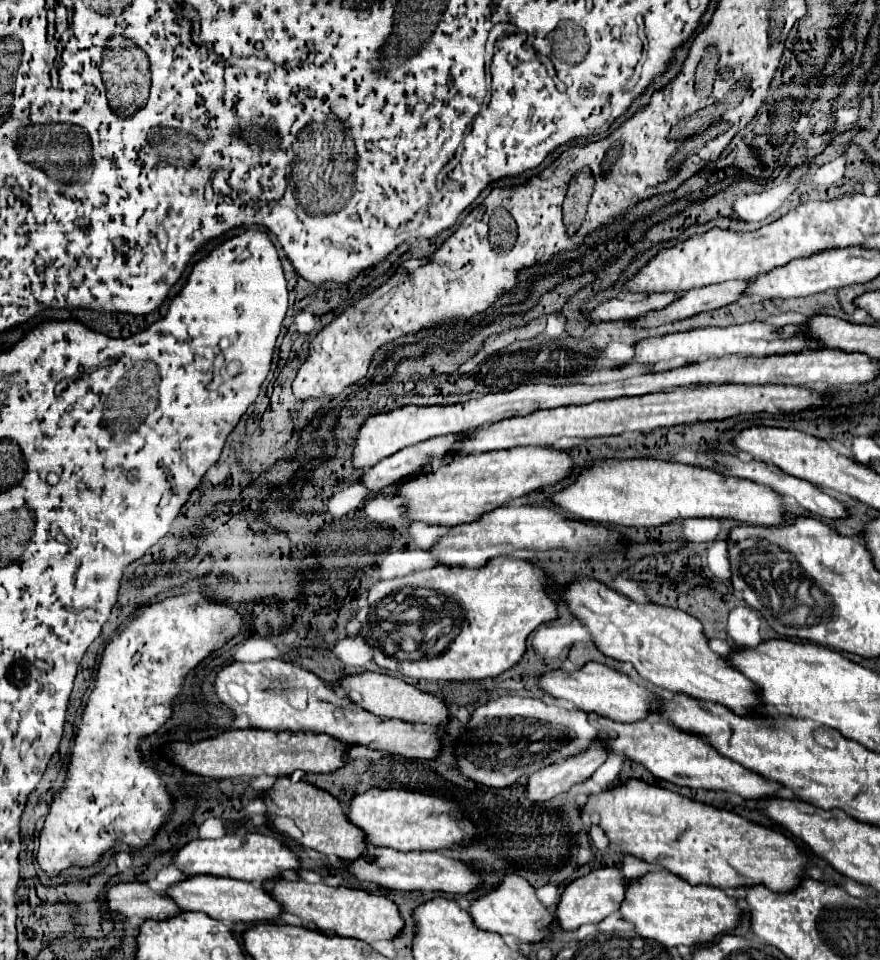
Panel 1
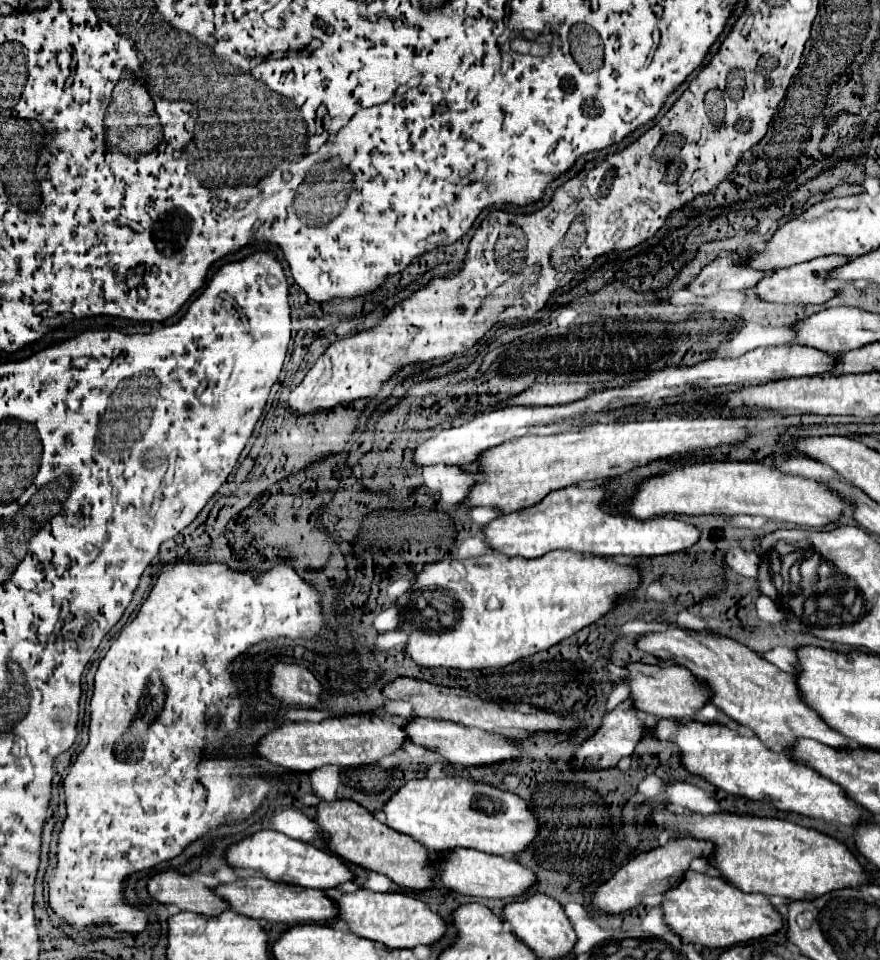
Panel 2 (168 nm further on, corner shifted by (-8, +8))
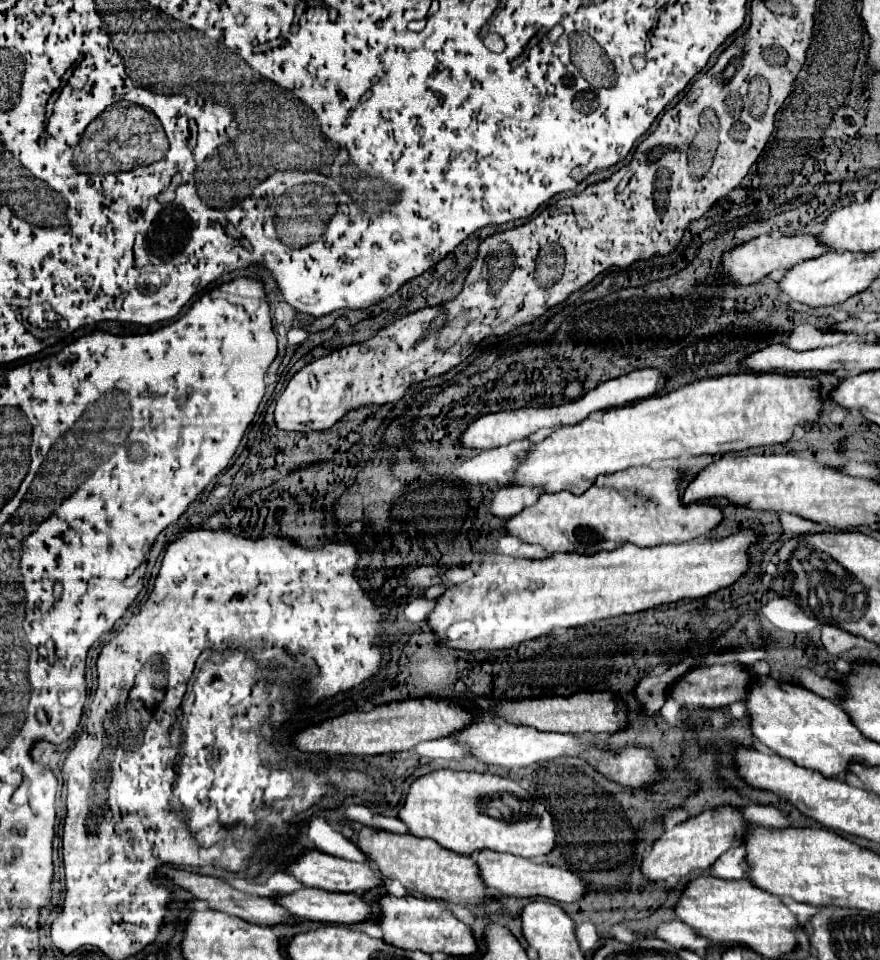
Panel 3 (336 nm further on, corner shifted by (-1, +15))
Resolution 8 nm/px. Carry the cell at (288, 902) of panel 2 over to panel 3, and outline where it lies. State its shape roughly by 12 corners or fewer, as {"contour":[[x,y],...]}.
{"contour":[[303,888],[275,898],[297,918],[329,924],[375,920],[355,894]]}

